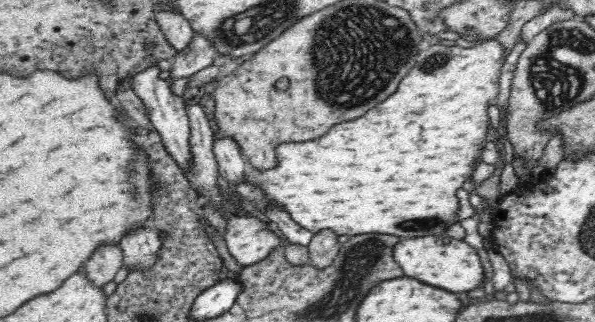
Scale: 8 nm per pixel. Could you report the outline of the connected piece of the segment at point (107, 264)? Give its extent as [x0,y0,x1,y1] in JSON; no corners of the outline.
[85,246,123,287]

